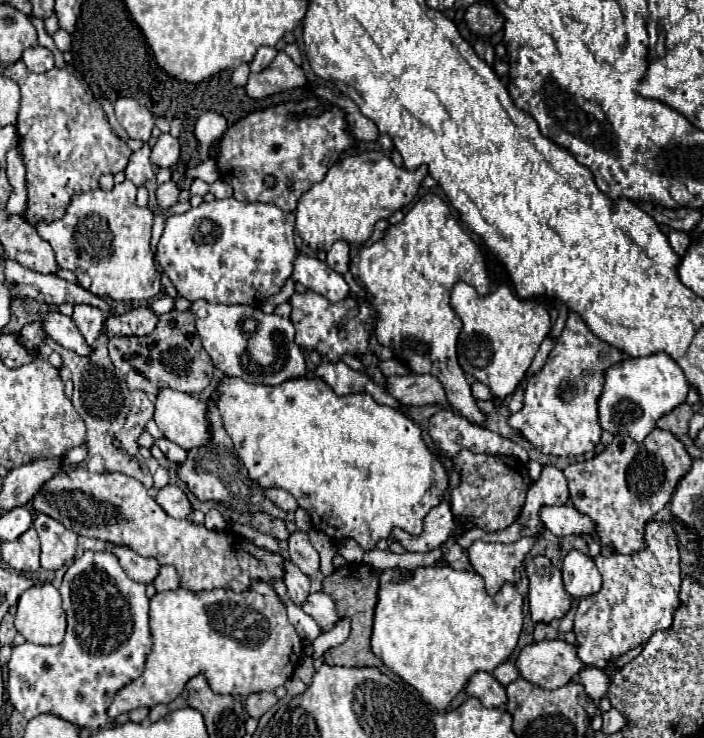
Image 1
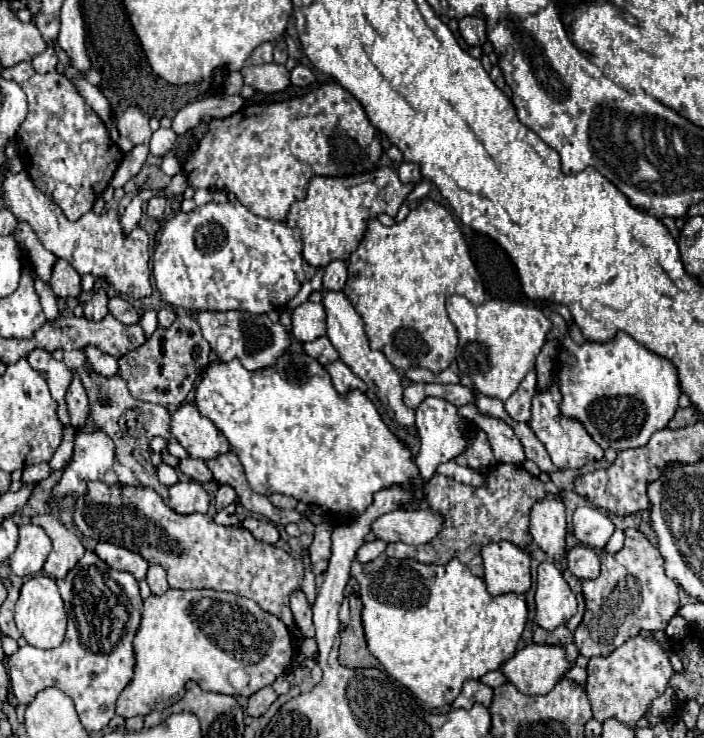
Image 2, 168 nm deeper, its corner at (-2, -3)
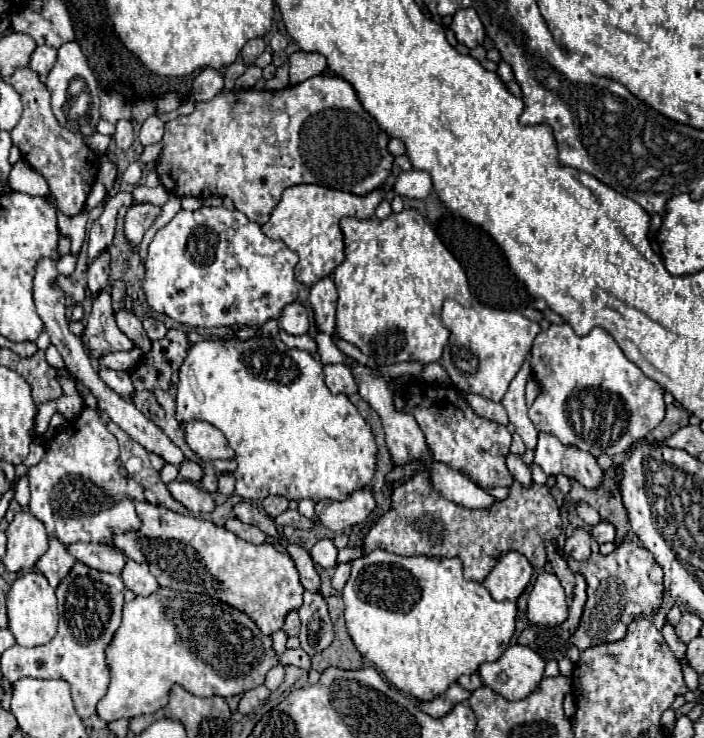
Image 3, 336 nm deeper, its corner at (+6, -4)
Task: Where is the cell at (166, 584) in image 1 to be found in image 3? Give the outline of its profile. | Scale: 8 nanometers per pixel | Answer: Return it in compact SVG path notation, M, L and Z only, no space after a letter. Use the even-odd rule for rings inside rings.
M132 559L126 561L126 567L122 571L122 581L126 589L132 589L136 595L150 595L158 589L158 581L150 573L146 563L136 563Z

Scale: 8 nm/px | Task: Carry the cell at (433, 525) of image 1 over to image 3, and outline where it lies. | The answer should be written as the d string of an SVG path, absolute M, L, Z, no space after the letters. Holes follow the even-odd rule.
M360 489L344 501L316 503L316 515L320 517L324 527L332 529L334 533L342 533L342 529L366 525L374 507L374 495L368 489Z

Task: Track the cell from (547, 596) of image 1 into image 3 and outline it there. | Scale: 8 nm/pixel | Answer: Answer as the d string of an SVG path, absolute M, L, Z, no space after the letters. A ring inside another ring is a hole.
M540 573L528 599L528 621L532 625L560 625L568 617L564 589L554 573Z

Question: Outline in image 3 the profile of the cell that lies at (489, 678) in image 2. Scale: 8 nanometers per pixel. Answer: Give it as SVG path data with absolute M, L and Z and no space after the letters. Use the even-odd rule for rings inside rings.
M478 673L462 675L462 677L458 679L458 683L460 683L464 689L468 689L468 691L474 691L474 689L478 689L478 687L482 687L482 685L484 685L484 683L482 683L482 677L480 677Z

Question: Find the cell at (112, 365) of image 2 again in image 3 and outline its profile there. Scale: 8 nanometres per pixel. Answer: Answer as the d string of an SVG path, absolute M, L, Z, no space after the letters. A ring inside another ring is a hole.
M98 369L98 375L100 379L110 387L114 389L118 395L124 395L124 397L130 397L134 393L134 385L130 381L130 375L126 371L114 371L114 369Z

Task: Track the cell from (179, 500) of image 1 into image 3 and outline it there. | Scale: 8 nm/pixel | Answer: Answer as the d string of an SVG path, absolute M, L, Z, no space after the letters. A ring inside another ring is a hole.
M176 479L176 481L168 483L168 491L172 493L172 497L178 503L182 503L194 515L198 515L198 513L210 513L216 507L214 505L214 499L210 497L210 493L208 491L202 491L200 487L196 487L190 481Z

